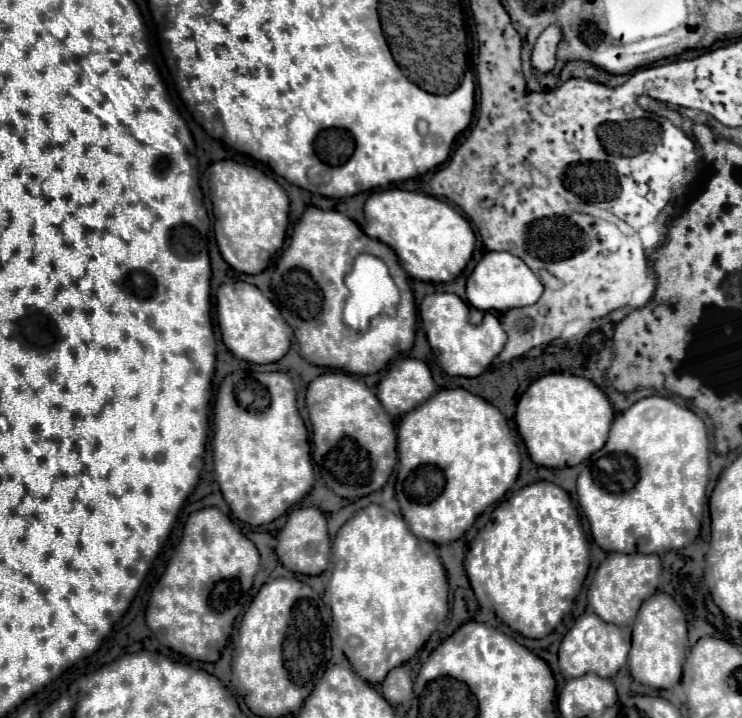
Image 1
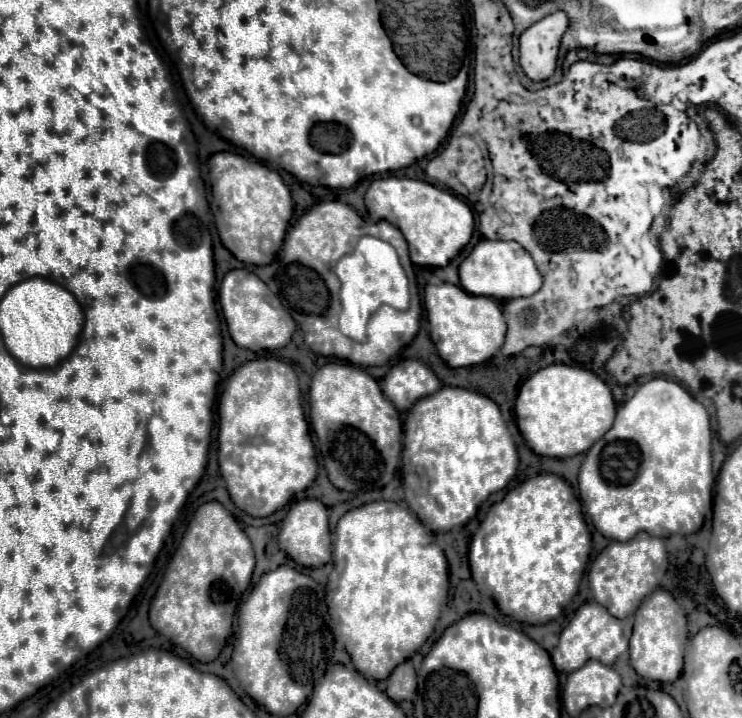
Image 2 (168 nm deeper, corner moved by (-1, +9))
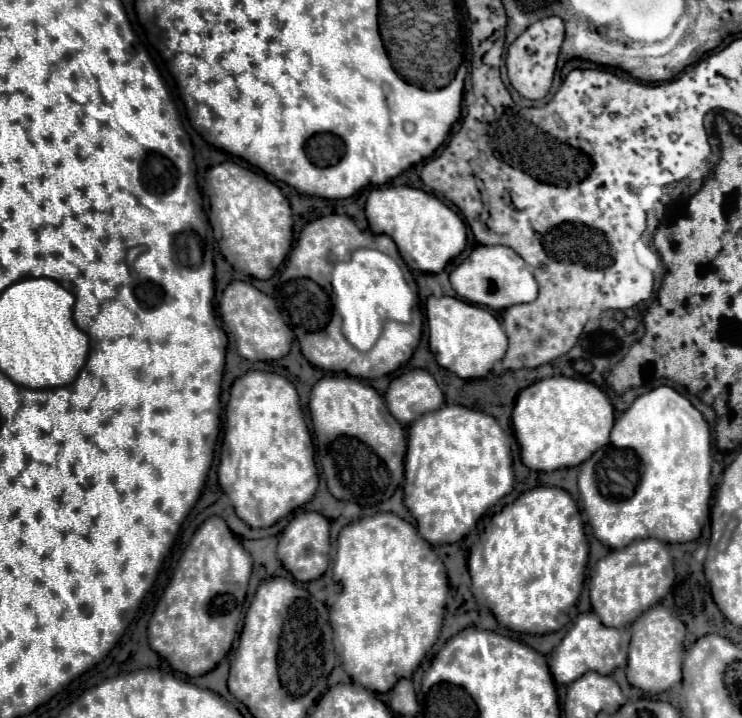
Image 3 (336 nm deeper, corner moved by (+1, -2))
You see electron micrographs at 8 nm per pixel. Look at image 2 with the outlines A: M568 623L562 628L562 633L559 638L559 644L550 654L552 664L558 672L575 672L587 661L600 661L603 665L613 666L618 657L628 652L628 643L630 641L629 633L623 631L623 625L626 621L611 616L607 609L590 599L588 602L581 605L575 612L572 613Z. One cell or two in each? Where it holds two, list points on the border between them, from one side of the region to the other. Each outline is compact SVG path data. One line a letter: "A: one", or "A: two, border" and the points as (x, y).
A: one

